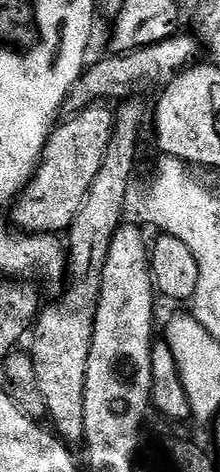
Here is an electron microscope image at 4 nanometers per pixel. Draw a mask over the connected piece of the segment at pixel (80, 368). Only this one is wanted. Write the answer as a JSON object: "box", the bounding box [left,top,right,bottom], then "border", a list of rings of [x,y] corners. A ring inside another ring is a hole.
{"box":[29,97,149,445],"border":[[[139,97],[125,99],[114,108],[113,137],[109,137],[105,161],[101,161],[101,170],[93,181],[93,189],[89,189],[70,231],[65,235],[67,292],[60,303],[51,303],[48,307],[46,304],[40,310],[30,336],[29,354],[37,373],[41,397],[45,397],[50,426],[54,434],[68,445],[83,443],[85,373],[89,369],[99,286],[103,280],[105,261],[109,257],[109,245],[113,245],[117,229],[125,223],[123,214],[127,211],[127,194],[131,191],[135,158],[139,155],[139,130],[143,127],[143,118],[149,115],[149,107],[147,109],[141,100]]]}

